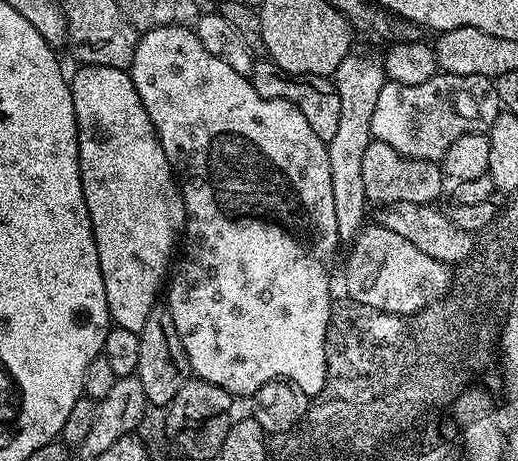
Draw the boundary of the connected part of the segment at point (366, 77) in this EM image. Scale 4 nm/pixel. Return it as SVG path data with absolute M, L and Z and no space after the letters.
M350 49L339 64L335 75L335 85L339 96L339 128L327 143L329 147L329 167L331 168L331 192L335 199L335 224L337 237L349 240L366 225L365 206L367 199L363 188L363 152L373 138L371 116L375 116L375 104L379 92L383 92L387 79L382 55L369 50Z

